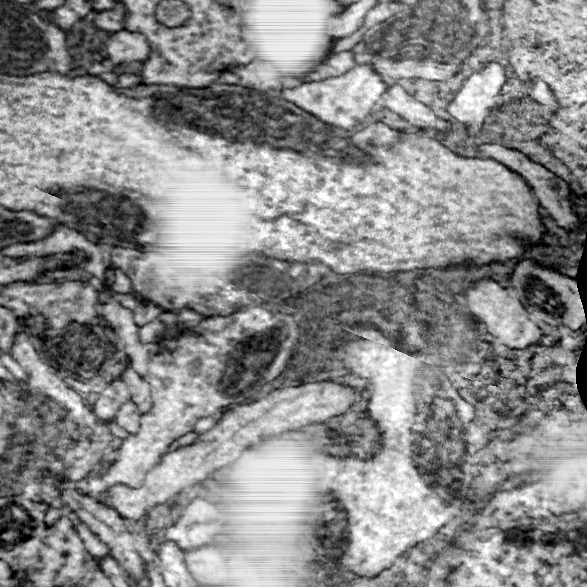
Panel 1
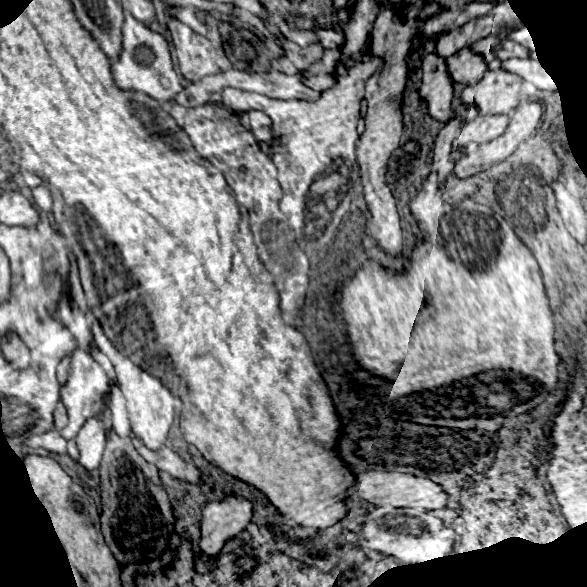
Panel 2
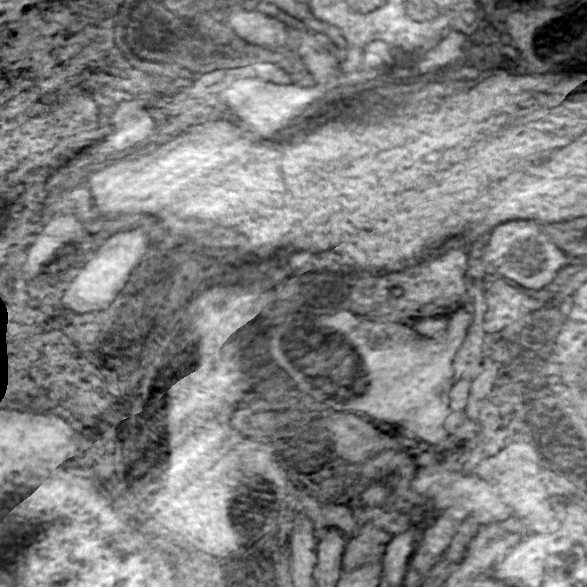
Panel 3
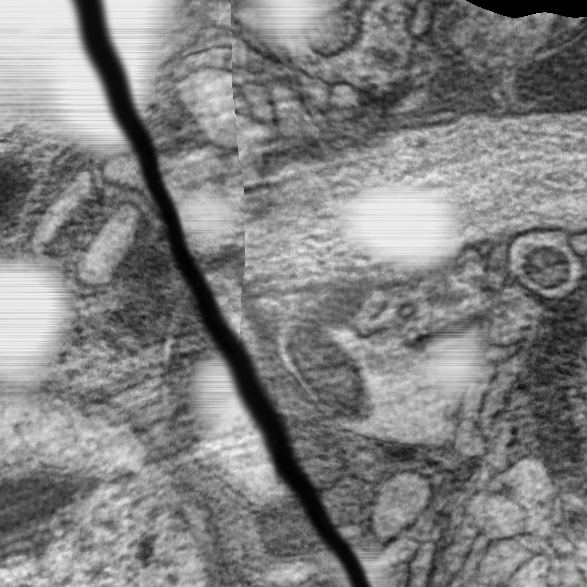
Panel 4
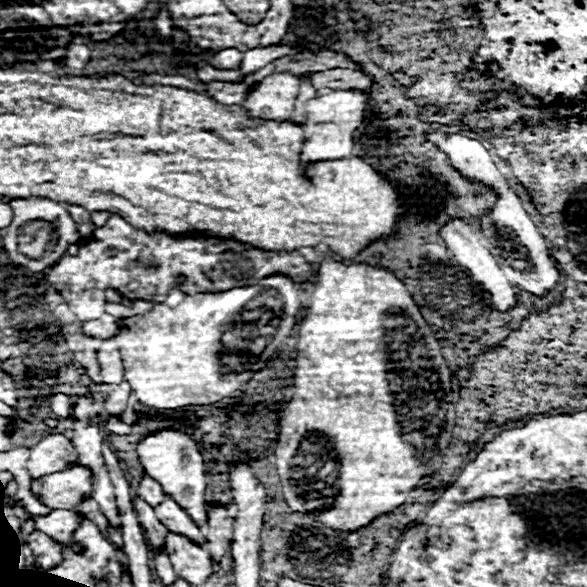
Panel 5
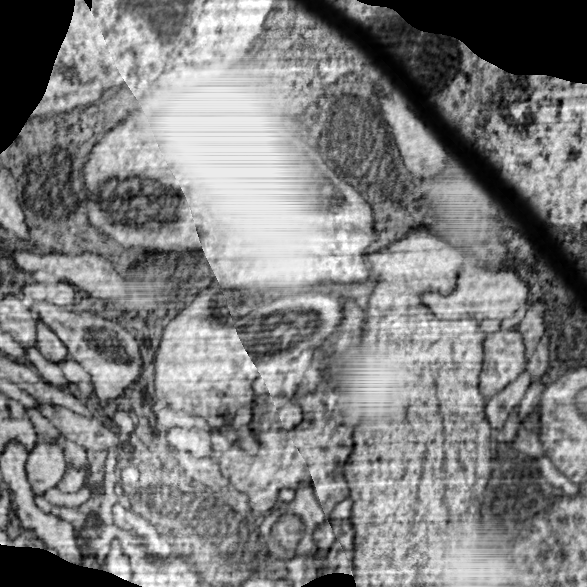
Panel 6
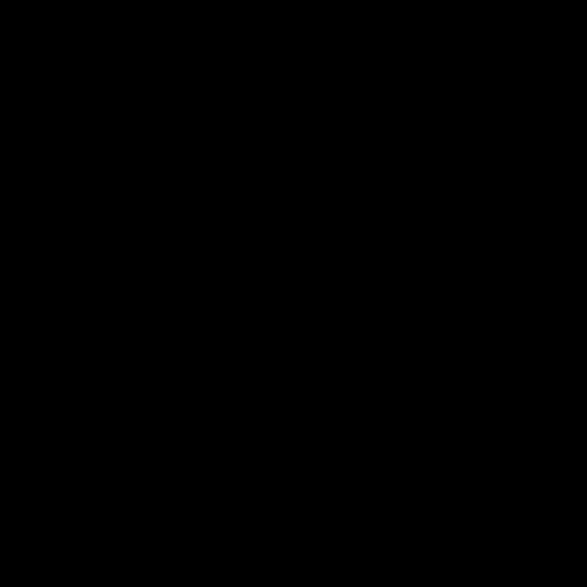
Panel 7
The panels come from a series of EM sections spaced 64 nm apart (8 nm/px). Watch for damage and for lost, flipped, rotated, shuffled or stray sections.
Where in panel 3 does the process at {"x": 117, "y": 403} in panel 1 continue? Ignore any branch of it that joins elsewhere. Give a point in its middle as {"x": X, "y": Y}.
{"x": 488, "y": 416}

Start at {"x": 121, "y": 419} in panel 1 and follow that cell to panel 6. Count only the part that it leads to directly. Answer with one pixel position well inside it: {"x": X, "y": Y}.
{"x": 197, "y": 441}

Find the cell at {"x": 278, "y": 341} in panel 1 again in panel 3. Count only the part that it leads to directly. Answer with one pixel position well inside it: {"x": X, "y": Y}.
{"x": 373, "y": 365}

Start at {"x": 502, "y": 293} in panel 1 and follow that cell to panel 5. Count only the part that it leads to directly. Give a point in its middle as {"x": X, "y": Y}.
{"x": 468, "y": 249}

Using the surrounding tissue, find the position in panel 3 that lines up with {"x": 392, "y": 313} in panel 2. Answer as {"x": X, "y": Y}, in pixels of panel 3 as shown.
{"x": 195, "y": 391}

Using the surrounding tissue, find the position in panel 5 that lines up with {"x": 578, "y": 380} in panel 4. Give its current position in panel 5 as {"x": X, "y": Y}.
{"x": 12, "y": 359}

